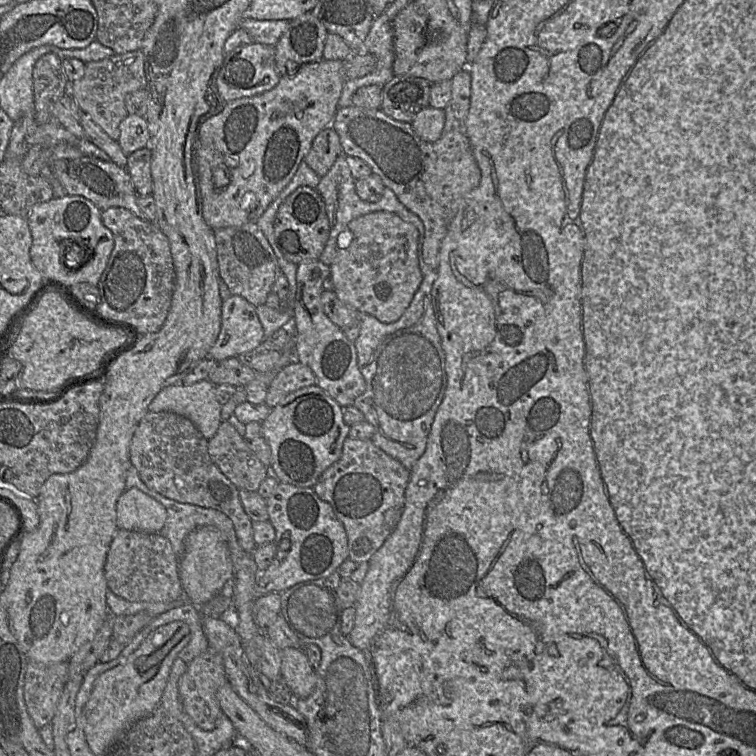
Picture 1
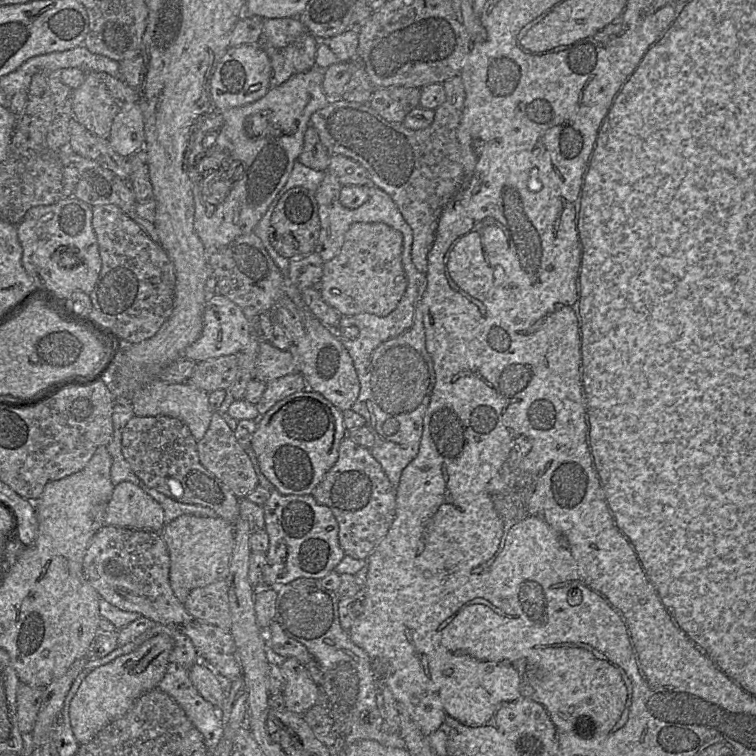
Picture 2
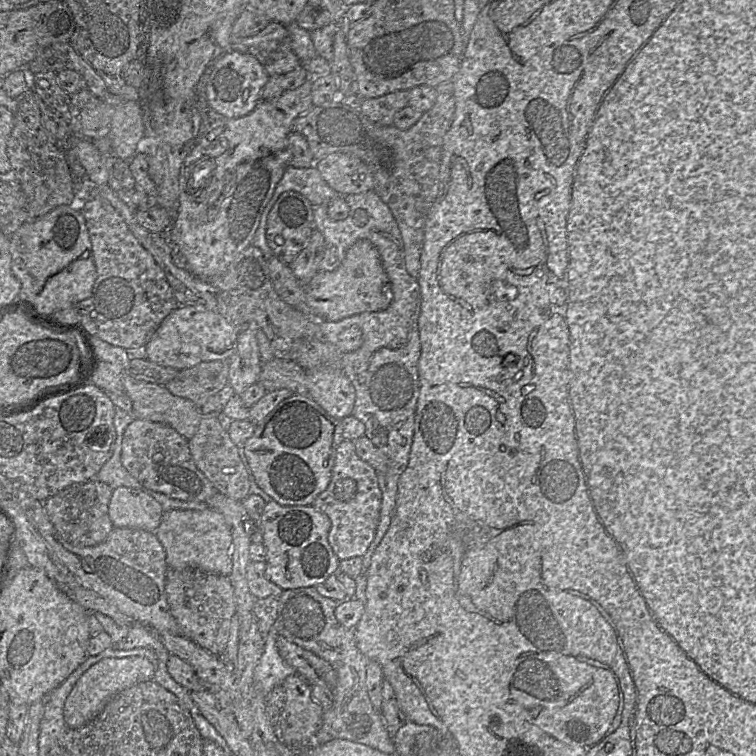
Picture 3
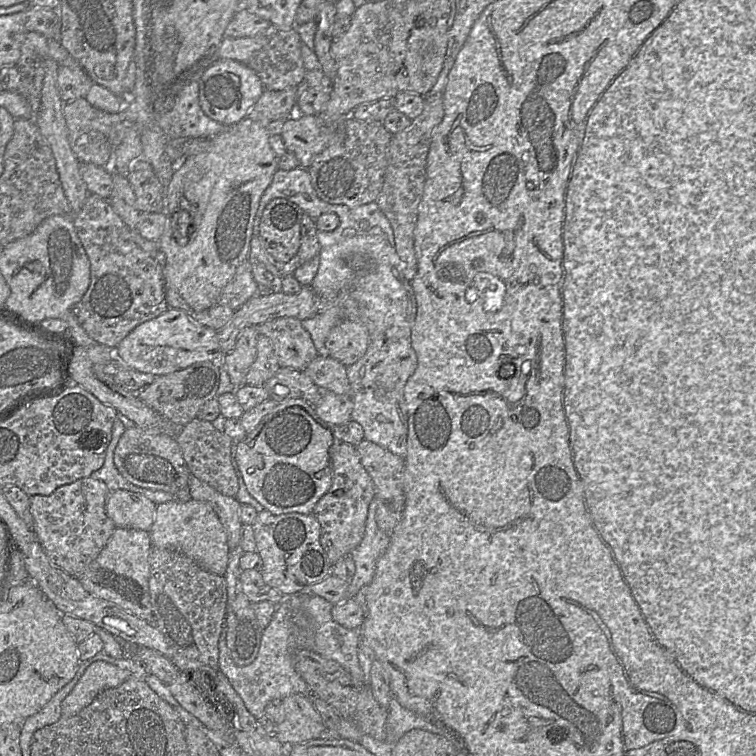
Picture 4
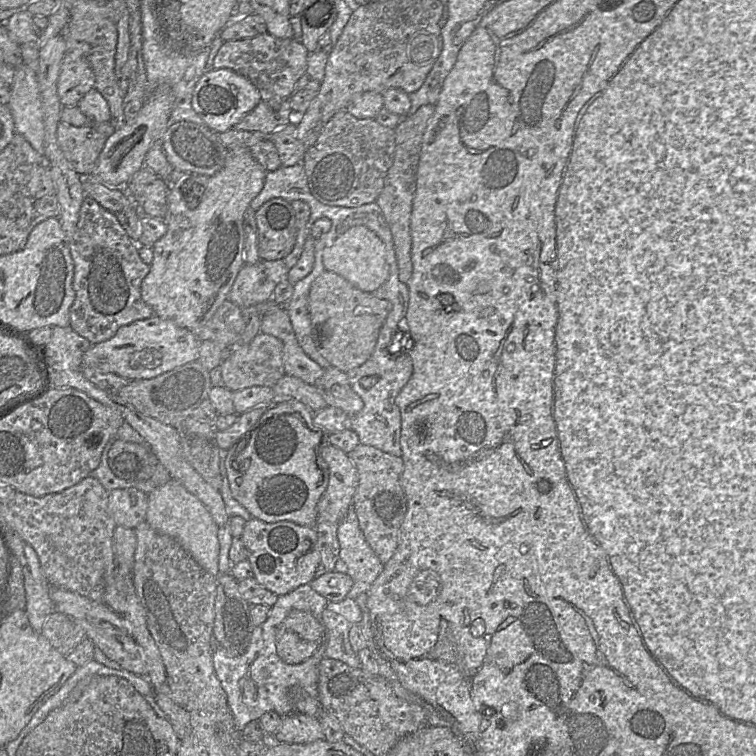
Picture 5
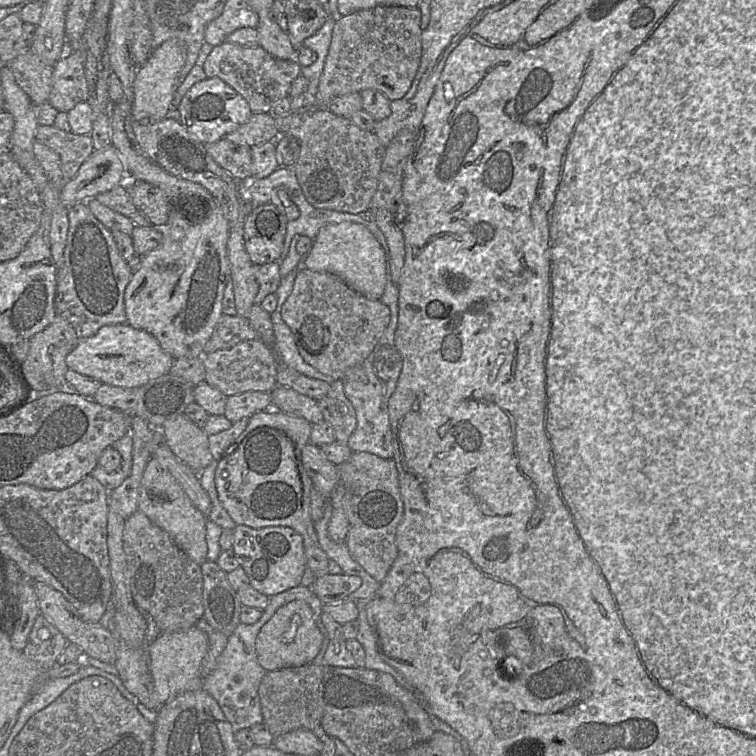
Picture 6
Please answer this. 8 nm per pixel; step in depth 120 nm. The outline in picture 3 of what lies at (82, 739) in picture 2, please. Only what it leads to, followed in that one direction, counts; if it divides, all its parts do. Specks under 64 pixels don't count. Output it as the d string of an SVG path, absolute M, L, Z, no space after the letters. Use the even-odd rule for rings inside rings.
M146 657L103 658L81 675L68 695L63 708L66 725L71 729L84 727L100 713L112 696L135 684L152 680L155 672L155 664Z

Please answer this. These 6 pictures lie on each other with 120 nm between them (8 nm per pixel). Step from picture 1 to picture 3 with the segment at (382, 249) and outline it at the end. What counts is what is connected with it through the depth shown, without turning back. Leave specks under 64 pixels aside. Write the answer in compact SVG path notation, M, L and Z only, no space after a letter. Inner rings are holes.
M368 240L356 241L333 271L318 271L305 285L306 304L310 317L316 320L339 321L360 313L385 310L392 301L392 288L380 255Z

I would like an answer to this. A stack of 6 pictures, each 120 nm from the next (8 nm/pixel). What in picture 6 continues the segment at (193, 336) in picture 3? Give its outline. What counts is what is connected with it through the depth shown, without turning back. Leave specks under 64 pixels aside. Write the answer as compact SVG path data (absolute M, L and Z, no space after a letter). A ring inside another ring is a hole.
M124 323L104 325L95 335L80 339L66 356L65 362L68 369L103 384L135 388L168 374L175 359L160 346L152 334Z

